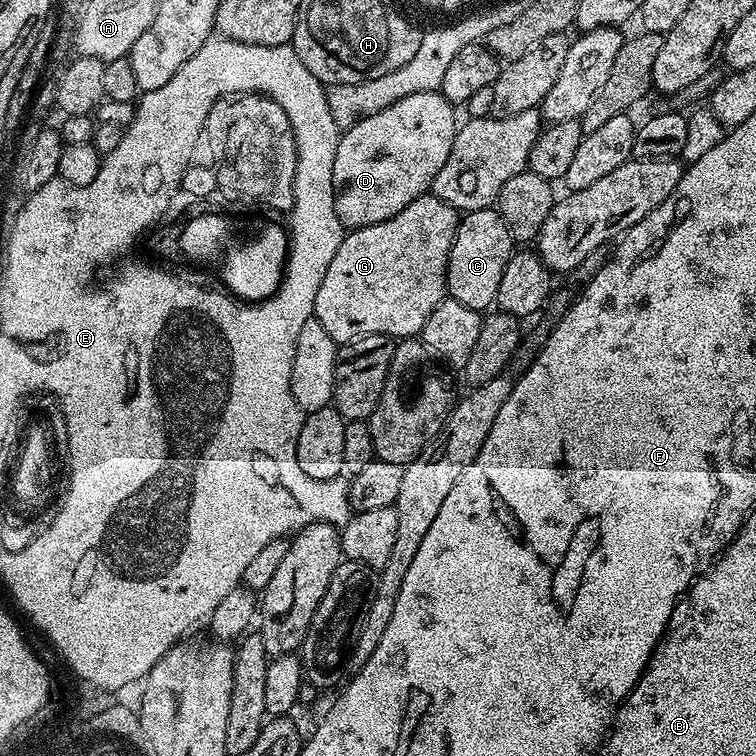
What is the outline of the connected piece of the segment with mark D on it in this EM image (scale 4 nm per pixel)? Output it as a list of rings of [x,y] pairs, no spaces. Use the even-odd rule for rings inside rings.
[[[440,92],[410,94],[408,98],[398,98],[392,106],[386,106],[386,110],[378,110],[378,114],[370,114],[370,118],[362,118],[362,122],[343,129],[338,154],[334,154],[334,190],[337,216],[345,229],[355,230],[386,222],[394,218],[394,214],[406,210],[414,198],[431,189],[438,170],[442,170],[450,154],[450,146],[454,146],[458,127],[455,111],[452,101]]]

